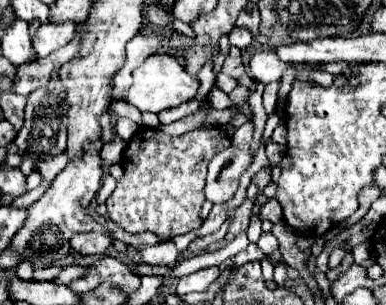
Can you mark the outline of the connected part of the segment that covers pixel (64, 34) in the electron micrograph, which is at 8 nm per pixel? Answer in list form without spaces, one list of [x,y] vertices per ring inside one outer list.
[[[44,23],[38,29],[32,45],[40,57],[46,57],[52,51],[70,43],[74,39],[74,33],[76,33],[74,23]]]

